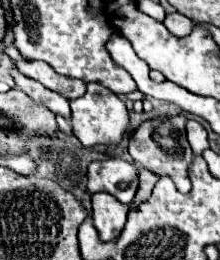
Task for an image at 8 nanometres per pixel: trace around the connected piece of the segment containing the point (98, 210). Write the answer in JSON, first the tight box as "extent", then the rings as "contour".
{"extent":[91,193,129,241],"contour":[[[95,193],[91,197],[93,203],[93,225],[99,233],[101,241],[113,241],[113,237],[119,237],[123,231],[123,225],[127,221],[129,207],[119,203],[109,193]]]}

